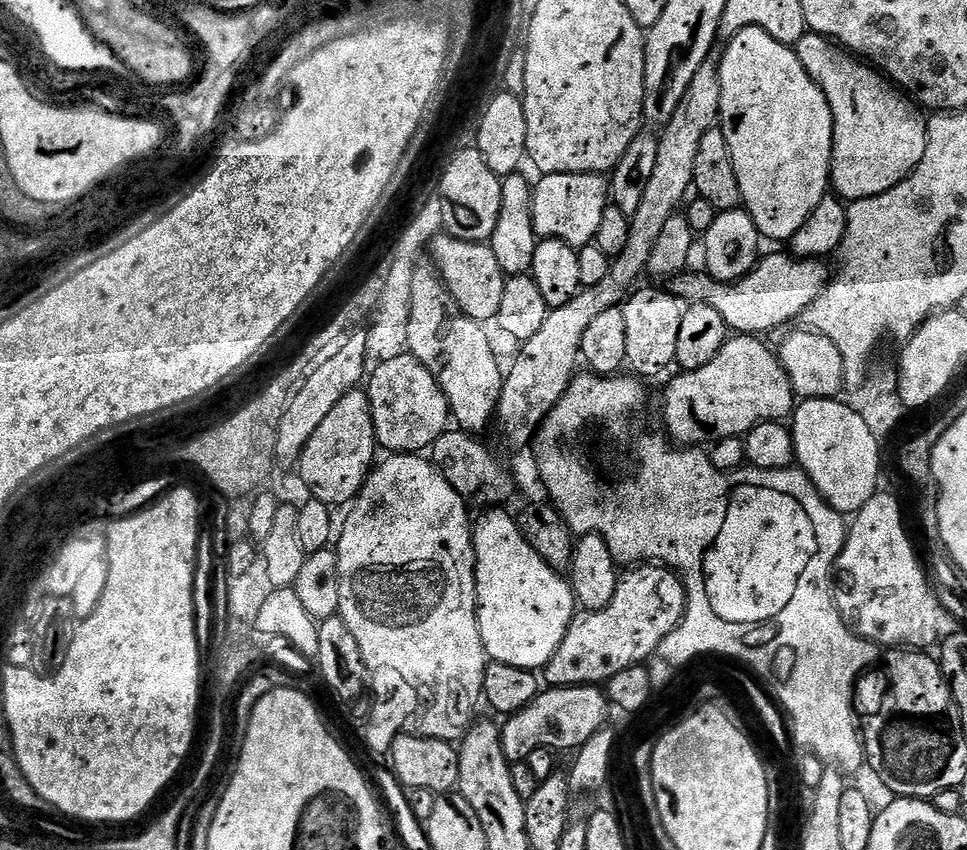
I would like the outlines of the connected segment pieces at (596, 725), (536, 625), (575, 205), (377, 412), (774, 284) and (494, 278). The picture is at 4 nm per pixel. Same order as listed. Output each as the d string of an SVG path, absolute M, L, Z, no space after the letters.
M596 686L553 688L541 691L520 712L513 712L502 724L500 741L504 757L510 762L524 760L539 748L572 748L578 750L594 734L605 727L610 713L610 701Z
M488 510L474 524L476 546L476 617L482 634L484 650L489 661L523 668L525 670L547 669L550 658L566 638L572 620L578 615L576 595L572 585L561 573L554 571L524 540L519 523L508 510Z
M549 172L539 179L532 190L532 221L537 237L561 240L577 250L593 243L602 214L610 207L605 177L591 172Z
M403 354L396 358L390 358L384 363L379 363L367 377L366 391L370 410L374 418L374 430L376 431L376 443L381 449L389 448L392 454L420 454L431 449L436 439L449 431L450 409L448 399L444 397L440 384L436 381L430 369L422 366L416 357L411 354Z
M780 252L767 256L750 274L730 284L723 284L707 274L681 274L671 281L670 291L685 305L714 306L733 333L759 337L764 334L760 332L772 332L791 320L799 321L800 315L820 297L830 279L826 264L819 260L801 260L791 254L783 256Z
M441 234L430 244L434 267L443 278L450 294L458 302L458 306L471 320L481 322L495 321L500 315L502 292L505 274L502 266L498 266L498 258L494 258L491 243L457 240L449 234Z

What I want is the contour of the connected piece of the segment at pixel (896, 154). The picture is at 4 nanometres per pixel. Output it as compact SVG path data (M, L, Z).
M807 32L794 47L797 58L822 94L826 94L830 106L834 126L830 184L835 195L851 202L894 190L926 154L928 120L923 116L925 113L883 72L840 47L835 40Z

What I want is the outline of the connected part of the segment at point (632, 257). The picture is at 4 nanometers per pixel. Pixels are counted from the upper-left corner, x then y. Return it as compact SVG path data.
M709 58L702 62L694 80L690 82L684 102L667 125L659 133L658 159L654 165L654 175L646 186L646 195L641 205L632 215L630 242L621 256L612 260L612 271L598 282L598 286L585 288L566 306L558 306L549 311L542 330L534 338L523 341L520 357L507 369L500 404L496 407L496 416L504 436L516 444L531 445L544 419L552 413L552 408L566 394L582 364L582 340L590 324L606 310L623 305L626 297L637 287L636 279L648 272L650 254L658 246L658 237L670 218L681 211L682 205L689 199L688 191L693 191L694 168L699 146L706 132L717 127L722 106L722 86L718 75L718 64Z

